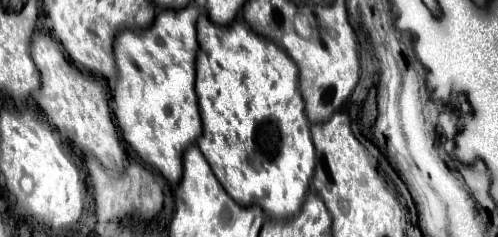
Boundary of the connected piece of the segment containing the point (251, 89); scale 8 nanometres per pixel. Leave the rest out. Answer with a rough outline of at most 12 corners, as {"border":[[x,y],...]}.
{"border":[[198,18],[196,146],[239,204],[300,212],[314,144],[294,60]]}

